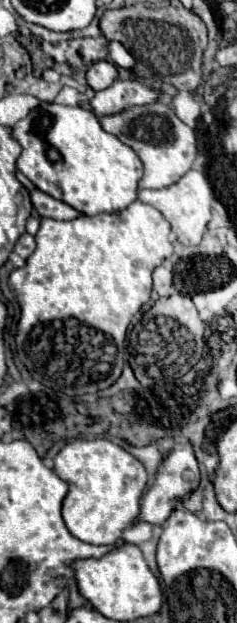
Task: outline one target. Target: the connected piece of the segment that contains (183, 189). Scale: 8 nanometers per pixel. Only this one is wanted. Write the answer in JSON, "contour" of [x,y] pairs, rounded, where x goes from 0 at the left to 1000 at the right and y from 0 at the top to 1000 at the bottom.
{"contour":[[[789,274],[755,294],[696,300],[696,303],[595,303],[586,307],[586,319],[603,326],[646,329],[654,335],[671,335],[688,342],[688,348],[722,358],[730,374],[747,377],[747,387],[764,387],[772,393],[840,393],[857,371],[890,352],[890,323],[899,323],[899,303],[865,284],[857,274]]]}

